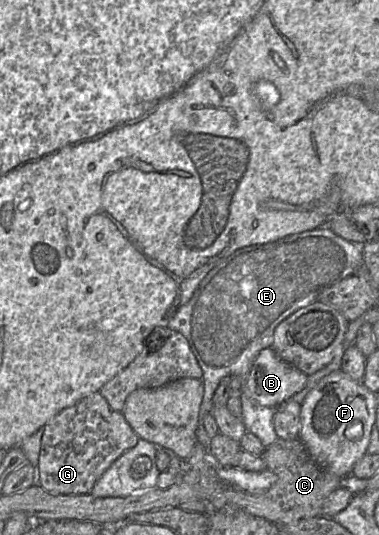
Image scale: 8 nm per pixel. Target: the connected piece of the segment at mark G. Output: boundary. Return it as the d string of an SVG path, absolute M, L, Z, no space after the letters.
M99 392L90 394L59 412L45 425L37 483L54 496L90 494L111 464L138 441L139 437L120 411L112 409Z

